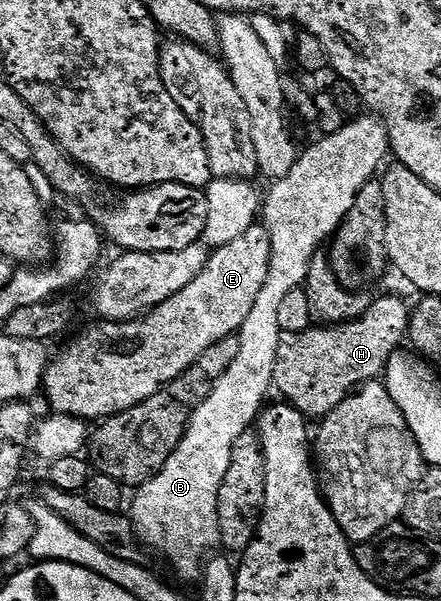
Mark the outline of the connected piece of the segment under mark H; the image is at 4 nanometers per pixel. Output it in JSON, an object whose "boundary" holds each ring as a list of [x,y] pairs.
{"boundary":[[[382,296],[379,300],[375,299],[371,303],[370,309],[360,317],[359,320],[350,320],[346,324],[332,324],[329,326],[312,326],[307,332],[300,334],[292,334],[291,332],[283,332],[280,338],[280,346],[276,346],[276,366],[274,367],[274,382],[273,387],[282,391],[281,399],[293,406],[298,412],[302,413],[307,418],[325,418],[329,412],[336,410],[336,406],[340,406],[340,402],[344,402],[351,392],[362,387],[363,384],[368,384],[377,381],[383,375],[388,366],[388,362],[392,358],[392,354],[399,351],[403,347],[404,341],[407,339],[410,330],[410,314],[412,308],[408,303],[405,304],[398,296]]]}

